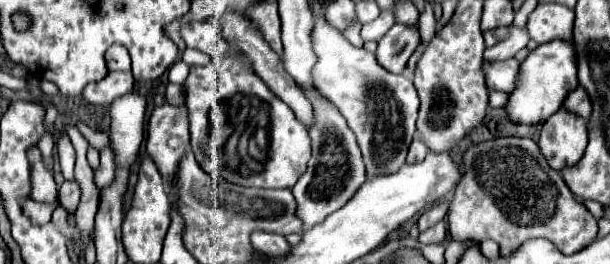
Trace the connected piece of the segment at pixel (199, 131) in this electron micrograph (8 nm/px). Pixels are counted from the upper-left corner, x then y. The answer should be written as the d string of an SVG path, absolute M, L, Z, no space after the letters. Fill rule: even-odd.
M242 53L238 59L212 59L204 67L190 67L184 97L190 111L192 153L208 175L242 187L292 189L306 171L310 159L308 129L252 71Z

